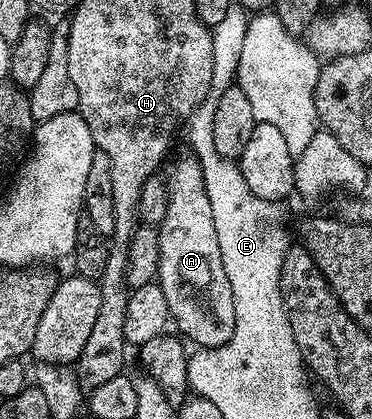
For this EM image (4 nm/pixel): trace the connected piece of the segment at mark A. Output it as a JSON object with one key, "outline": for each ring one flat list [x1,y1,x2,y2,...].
{"outline":[[189,158,183,159,174,168,173,175,170,173,167,178,167,216,159,227,159,283,166,294,172,325,177,325,176,329,190,343,193,341,198,347,216,349,232,340,232,333,235,332,235,300,231,280,227,280,227,272,223,272,223,256,219,256,219,236,215,236,215,220,211,200,207,200,201,179,201,163]]}

